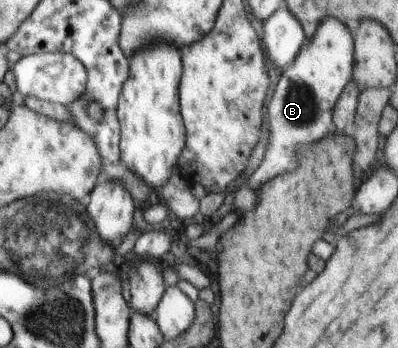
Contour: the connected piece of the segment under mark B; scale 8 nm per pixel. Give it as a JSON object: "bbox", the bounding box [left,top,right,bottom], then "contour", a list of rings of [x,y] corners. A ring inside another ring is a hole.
{"bbox":[247,19,353,191],"contour":[[[335,19],[323,21],[307,45],[297,52],[293,61],[277,74],[272,88],[271,101],[267,102],[267,143],[263,157],[247,184],[256,191],[274,177],[295,169],[298,164],[299,145],[313,144],[314,141],[328,138],[333,128],[334,104],[341,95],[345,83],[352,79],[353,43],[345,25]]]}

